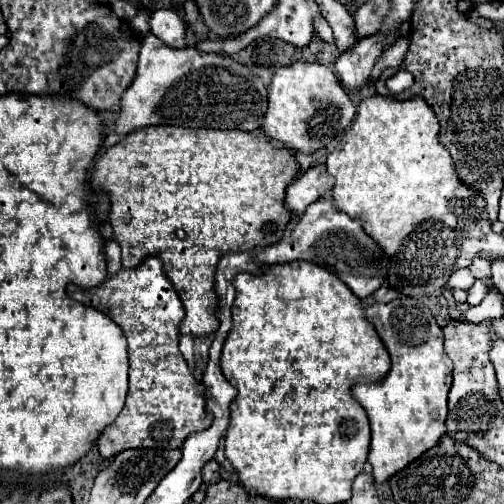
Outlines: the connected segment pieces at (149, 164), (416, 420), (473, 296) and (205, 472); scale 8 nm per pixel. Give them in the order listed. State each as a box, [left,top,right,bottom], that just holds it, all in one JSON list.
[[90,127,298,337],[352,297,452,483],[468,279,494,305],[202,459,220,483]]

